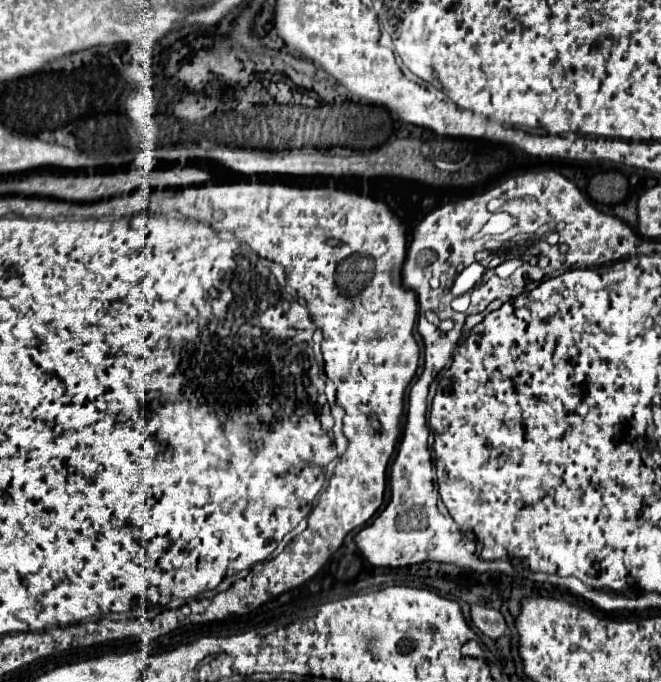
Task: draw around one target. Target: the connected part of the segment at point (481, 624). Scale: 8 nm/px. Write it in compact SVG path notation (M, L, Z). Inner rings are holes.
M472 606L472 622L476 624L476 628L486 634L488 638L500 638L506 634L508 626L504 616L498 610L490 610L484 606Z

